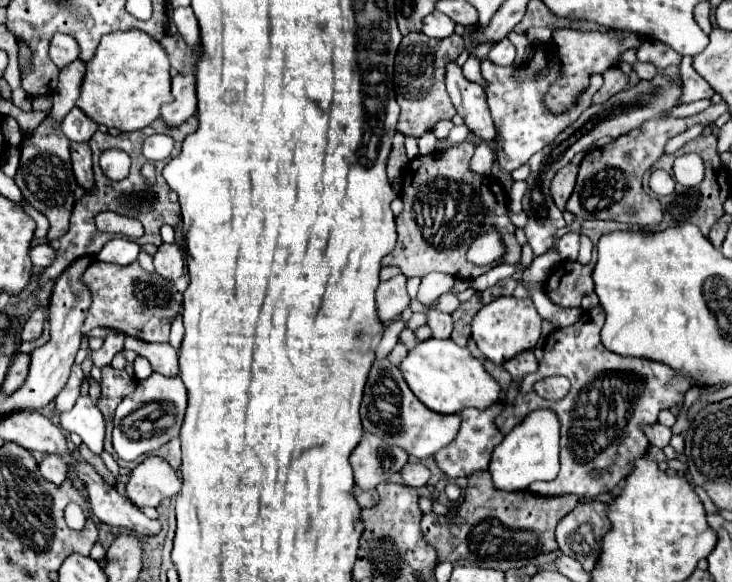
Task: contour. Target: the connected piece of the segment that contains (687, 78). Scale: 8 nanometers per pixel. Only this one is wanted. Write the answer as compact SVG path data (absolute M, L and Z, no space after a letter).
M684 56L682 58L680 74L683 82L682 103L692 103L698 99L714 97L716 91L712 91L712 87L704 81L704 77L698 75L696 69L692 67L692 57Z

